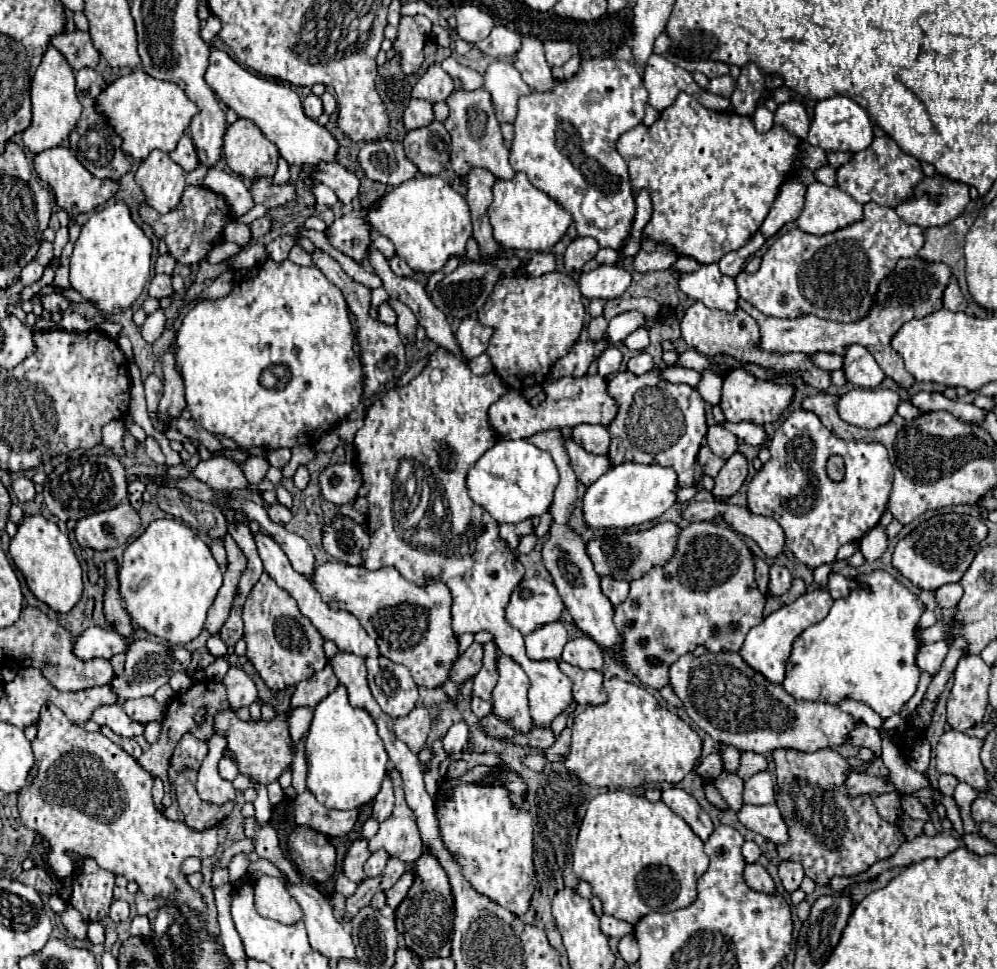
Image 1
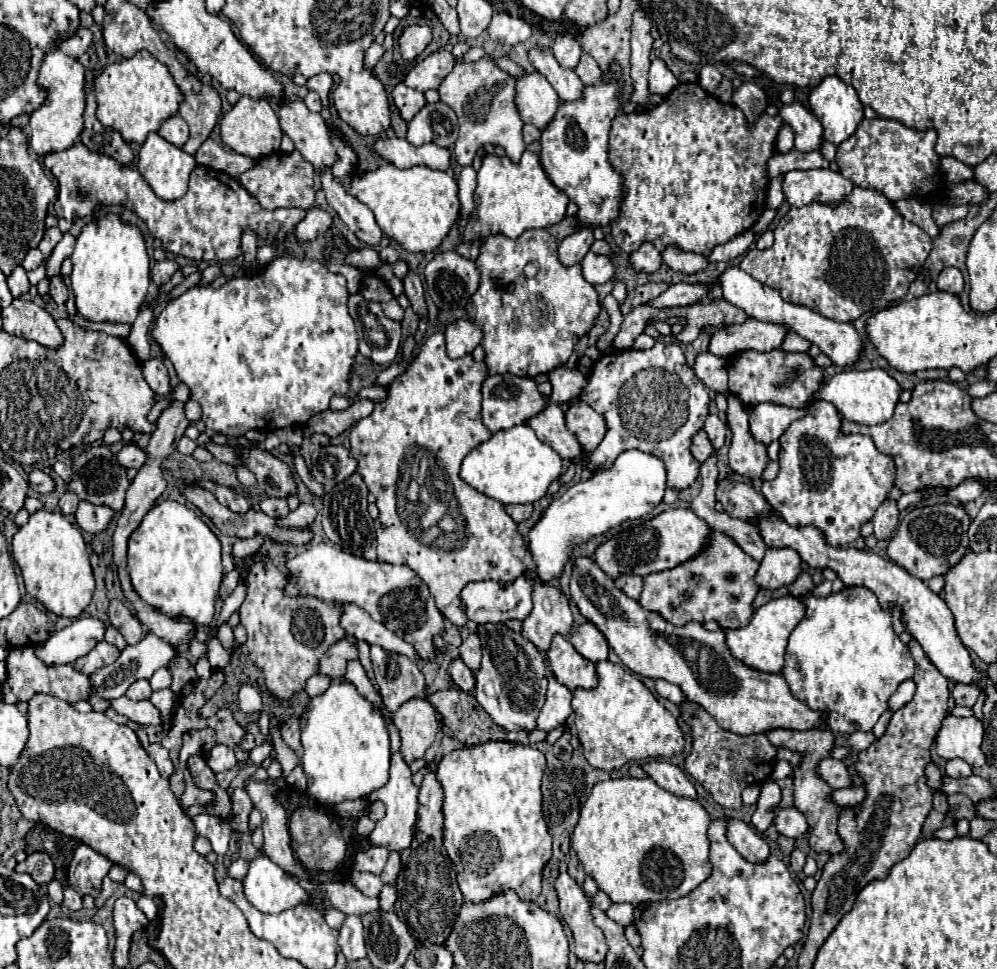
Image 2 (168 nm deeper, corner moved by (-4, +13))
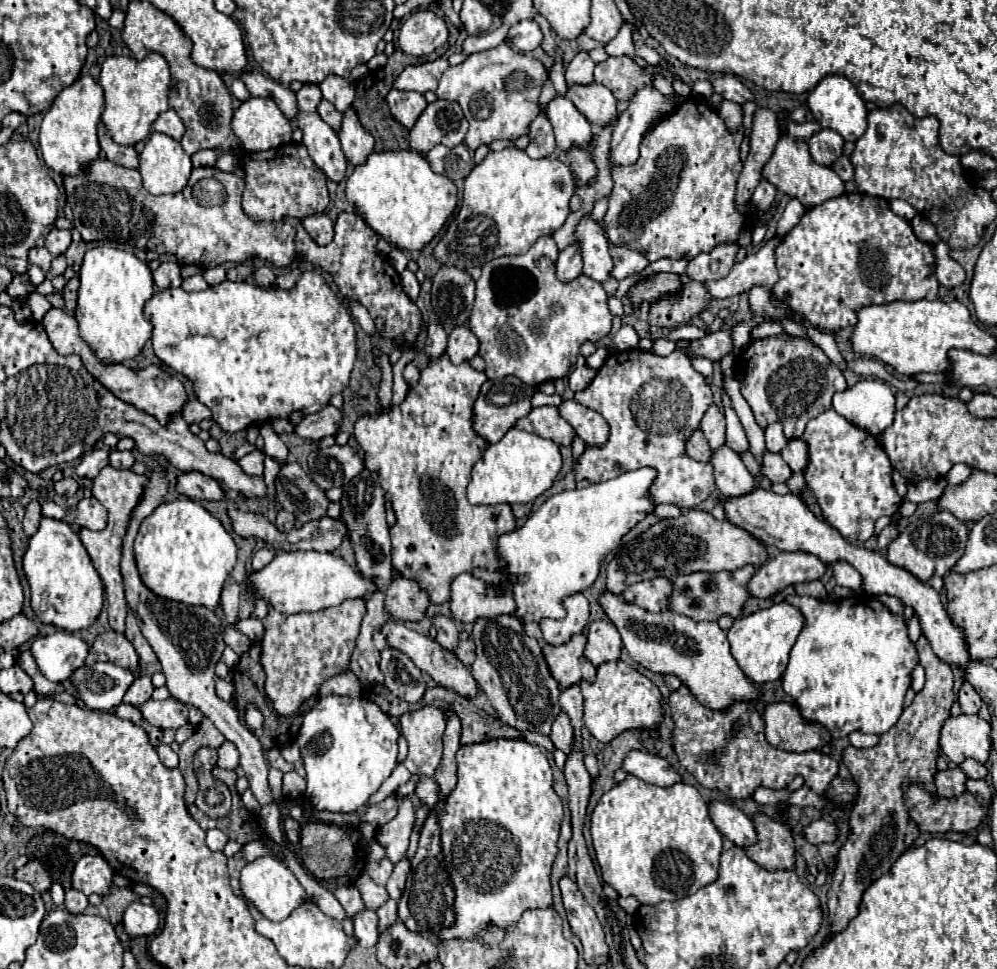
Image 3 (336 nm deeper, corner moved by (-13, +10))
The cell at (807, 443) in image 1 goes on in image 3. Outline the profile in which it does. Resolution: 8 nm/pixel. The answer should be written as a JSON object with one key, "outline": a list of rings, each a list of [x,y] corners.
{"outline":[[[834,409],[808,421],[802,437],[808,445],[808,465],[804,469],[806,487],[822,509],[826,523],[836,527],[848,543],[864,543],[874,535],[874,523],[882,515],[894,515],[900,495],[892,483],[892,465],[876,437],[852,425]]]}

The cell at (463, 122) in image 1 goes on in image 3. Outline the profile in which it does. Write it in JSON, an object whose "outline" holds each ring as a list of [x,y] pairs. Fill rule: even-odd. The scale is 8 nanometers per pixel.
{"outline":[[[506,43],[498,45],[496,49],[488,49],[482,53],[470,55],[464,63],[450,67],[442,77],[436,89],[438,99],[458,101],[468,123],[466,145],[470,151],[476,151],[480,145],[490,145],[496,139],[514,141],[528,133],[530,123],[540,113],[538,95],[542,81],[548,77],[546,67],[530,59]],[[486,117],[486,119],[480,119]]]}

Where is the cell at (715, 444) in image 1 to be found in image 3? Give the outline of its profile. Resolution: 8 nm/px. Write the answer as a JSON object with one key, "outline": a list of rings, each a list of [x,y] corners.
{"outline":[[[712,405],[706,411],[706,415],[704,415],[702,423],[700,423],[700,429],[704,431],[712,451],[718,451],[720,447],[726,445],[726,421],[724,421],[722,411],[716,405]]]}

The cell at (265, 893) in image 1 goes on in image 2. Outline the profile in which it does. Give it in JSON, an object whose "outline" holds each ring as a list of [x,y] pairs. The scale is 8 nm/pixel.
{"outline":[[[257,856],[243,878],[245,898],[265,914],[279,914],[309,900],[309,894],[271,858]]]}

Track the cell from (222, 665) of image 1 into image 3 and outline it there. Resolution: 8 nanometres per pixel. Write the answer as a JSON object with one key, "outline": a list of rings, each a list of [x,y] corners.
{"outline":[[[242,619],[242,621],[236,621],[234,625],[232,625],[234,629],[238,629],[238,631],[242,631],[244,635],[248,635],[250,637],[250,641],[260,641],[262,639],[262,633],[264,633],[264,629],[262,629],[262,621],[260,619]]]}

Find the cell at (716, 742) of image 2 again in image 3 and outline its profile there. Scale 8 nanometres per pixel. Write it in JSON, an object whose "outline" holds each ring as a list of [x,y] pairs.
{"outline":[[[682,685],[678,691],[670,695],[670,711],[674,719],[674,751],[678,753],[680,765],[688,769],[688,773],[694,775],[694,779],[706,787],[706,789],[718,789],[730,799],[748,799],[754,795],[758,787],[768,789],[784,789],[796,775],[802,775],[806,785],[810,785],[818,795],[828,793],[832,787],[834,777],[838,775],[838,761],[834,761],[830,755],[822,755],[818,751],[806,751],[806,753],[790,753],[782,749],[774,749],[768,745],[764,737],[764,719],[754,703],[738,703],[732,705],[726,713],[712,711],[696,701],[696,697],[688,691],[686,685]]]}

